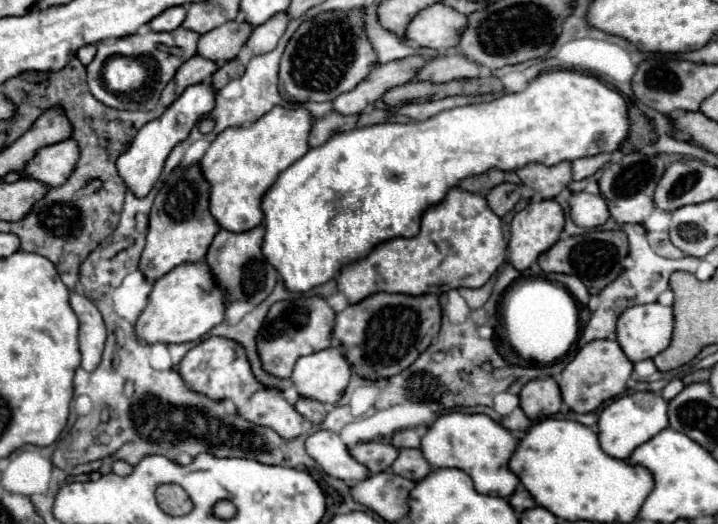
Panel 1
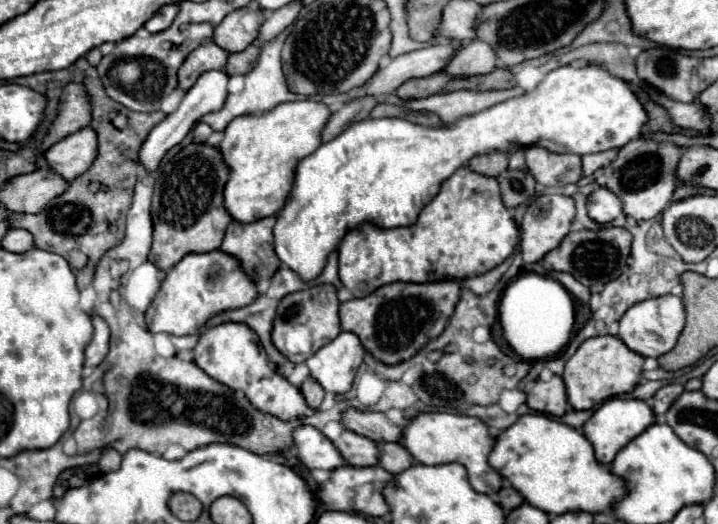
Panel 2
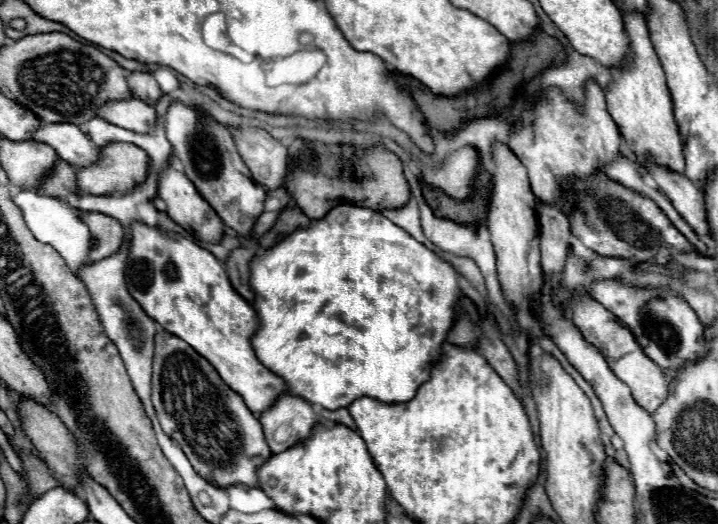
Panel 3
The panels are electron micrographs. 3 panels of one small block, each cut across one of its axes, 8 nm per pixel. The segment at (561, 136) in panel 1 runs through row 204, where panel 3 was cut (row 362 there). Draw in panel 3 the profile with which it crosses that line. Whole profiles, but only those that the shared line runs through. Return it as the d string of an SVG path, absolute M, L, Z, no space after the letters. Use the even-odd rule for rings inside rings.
M334 206L324 218L312 220L308 228L298 228L290 232L284 240L264 250L264 254L252 258L250 286L256 294L254 310L258 314L258 332L252 336L254 352L268 370L272 370L276 376L280 376L286 382L290 394L300 396L306 402L320 404L322 408L328 410L346 408L360 396L370 396L380 402L408 402L414 398L420 384L424 384L430 378L430 366L438 360L440 346L446 340L450 326L456 320L458 298L462 296L458 288L458 278L460 274L448 262L438 258L424 244L416 242L410 234L406 234L394 222L384 218L380 212L362 206Z

